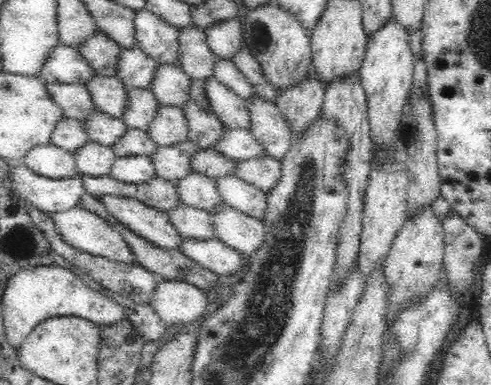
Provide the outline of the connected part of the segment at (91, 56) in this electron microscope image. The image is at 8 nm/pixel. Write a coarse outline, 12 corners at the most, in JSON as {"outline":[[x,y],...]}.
{"outline":[[96,29],[77,48],[95,74],[116,75],[121,47]]}

